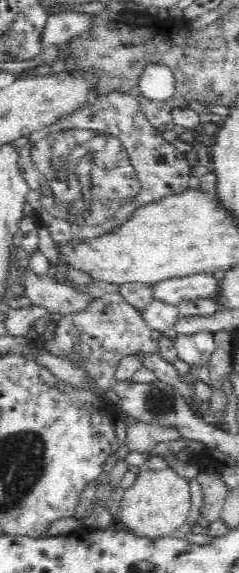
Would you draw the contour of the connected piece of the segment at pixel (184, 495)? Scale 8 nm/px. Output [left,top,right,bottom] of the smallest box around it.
[115,467,191,539]

